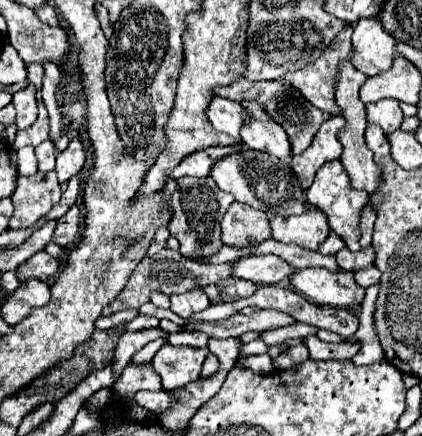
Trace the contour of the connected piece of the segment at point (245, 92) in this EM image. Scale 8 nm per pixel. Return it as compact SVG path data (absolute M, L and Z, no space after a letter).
M239 78L239 80L231 82L229 86L215 86L213 94L223 96L223 98L231 98L235 102L239 102L239 100L243 100L247 96L253 96L255 100L259 100L261 104L265 104L267 112L275 118L275 122L279 122L285 128L285 132L289 136L289 142L291 142L293 156L299 154L299 152L303 152L311 144L311 140L313 140L315 132L319 130L319 126L331 116L331 114L327 114L327 112L323 112L323 110L307 104L307 100L303 100L301 96L295 96L295 92L287 92L287 88L283 88L283 84L279 84L279 80L251 82L247 78Z

